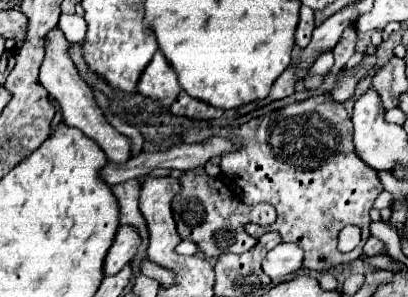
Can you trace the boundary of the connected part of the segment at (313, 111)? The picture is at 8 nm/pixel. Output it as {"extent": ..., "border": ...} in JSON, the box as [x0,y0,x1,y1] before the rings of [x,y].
{"extent":[181,92,383,272],"border":[[[331,92],[287,104],[241,126],[209,126],[199,132],[187,130],[181,134],[181,140],[197,144],[211,136],[239,144],[237,150],[221,154],[219,166],[243,190],[243,202],[247,206],[269,202],[277,210],[273,224],[249,224],[245,226],[247,234],[259,238],[265,232],[277,232],[283,242],[297,242],[305,252],[303,266],[317,272],[327,272],[337,264],[347,264],[361,256],[363,244],[349,254],[341,254],[337,250],[337,236],[351,224],[361,228],[361,242],[369,238],[369,210],[383,186],[378,174],[357,158],[353,148],[353,122],[343,104],[333,100]]]}

